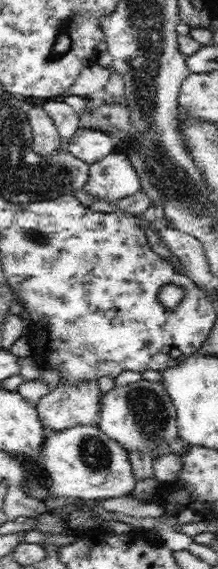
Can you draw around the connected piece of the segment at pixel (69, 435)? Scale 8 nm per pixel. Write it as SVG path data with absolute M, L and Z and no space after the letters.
M77 426L63 433L48 433L41 457L53 481L50 489L55 499L45 501L49 512L77 499L131 496L138 482L127 450L100 428Z

